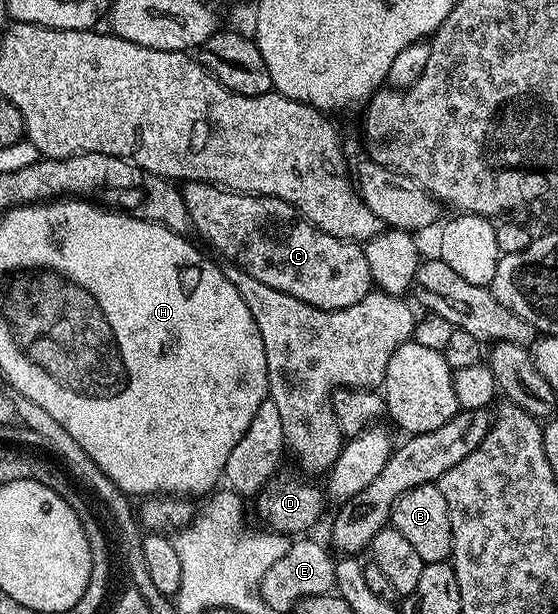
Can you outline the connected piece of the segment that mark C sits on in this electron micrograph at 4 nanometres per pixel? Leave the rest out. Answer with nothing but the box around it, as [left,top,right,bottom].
[182,183,372,311]

